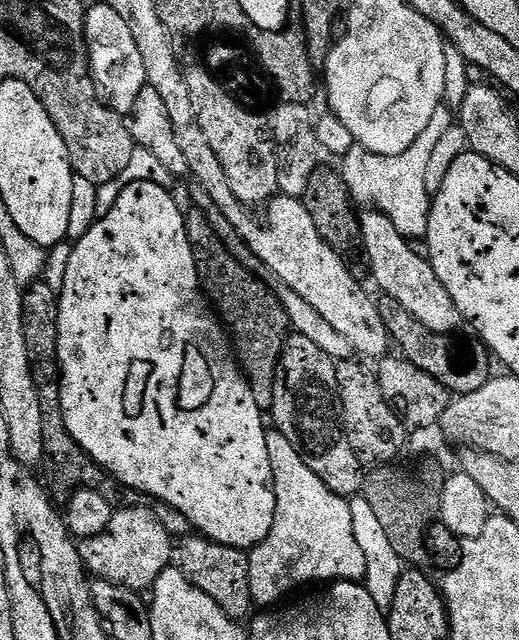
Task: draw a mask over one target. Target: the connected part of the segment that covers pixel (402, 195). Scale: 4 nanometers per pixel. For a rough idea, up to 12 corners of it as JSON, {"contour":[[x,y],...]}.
{"contour":[[447,106],[396,156],[355,147],[341,175],[408,238],[431,231],[430,159]]}

